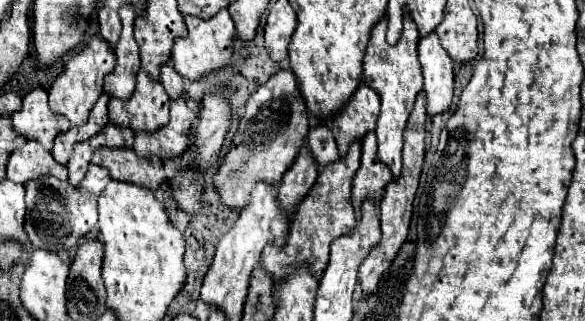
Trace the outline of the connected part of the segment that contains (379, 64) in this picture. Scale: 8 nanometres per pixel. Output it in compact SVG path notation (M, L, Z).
M404 16L404 30L396 44L388 44L386 40L388 30L388 18L380 20L370 34L370 42L364 56L364 82L372 86L382 100L382 110L378 116L376 136L378 136L378 156L384 164L392 168L394 176L400 176L402 170L402 148L404 148L404 128L408 122L408 116L414 108L416 94L422 90L422 76L420 76L420 62L416 56L418 48L418 26L414 24L412 16Z

